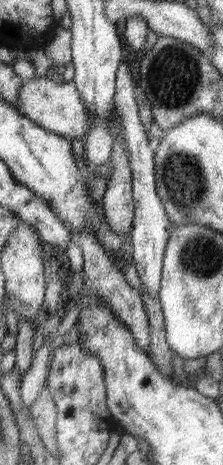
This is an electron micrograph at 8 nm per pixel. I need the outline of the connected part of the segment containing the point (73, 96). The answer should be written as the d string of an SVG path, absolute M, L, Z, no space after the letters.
M33 76L28 80L23 80L21 92L19 92L18 109L24 117L29 117L42 128L58 133L58 136L66 137L70 141L75 138L83 140L85 134L91 130L90 113L86 112L86 103L78 92L77 85L72 81L57 84L46 76Z

